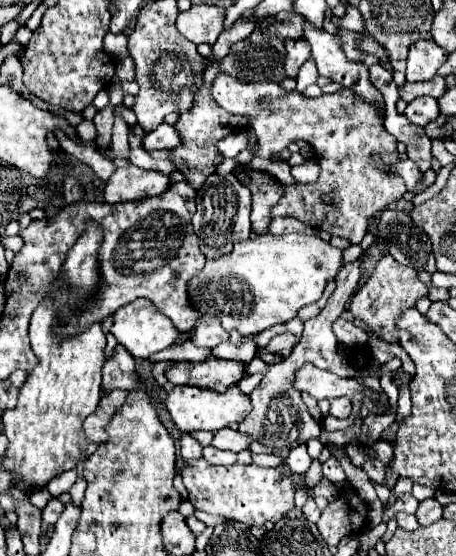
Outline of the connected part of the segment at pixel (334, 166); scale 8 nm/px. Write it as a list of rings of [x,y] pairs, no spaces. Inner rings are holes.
[[[219,72],[211,84],[211,96],[227,112],[251,118],[251,128],[258,138],[258,150],[255,156],[269,160],[273,154],[281,153],[284,148],[296,140],[305,140],[315,148],[315,154],[317,154],[317,160],[321,166],[321,174],[319,174],[317,182],[283,186],[285,194],[281,198],[281,202],[273,208],[273,212],[271,212],[273,218],[291,216],[291,218],[297,218],[303,224],[309,224],[309,226],[323,230],[331,236],[341,236],[341,238],[347,238],[351,244],[359,244],[367,232],[369,218],[377,210],[383,210],[387,204],[403,198],[403,194],[407,192],[401,176],[387,172],[387,170],[379,170],[373,164],[373,154],[380,155],[382,159],[398,157],[397,140],[383,128],[383,118],[379,116],[379,112],[375,112],[371,108],[371,104],[355,98],[355,94],[351,94],[349,90],[339,90],[335,94],[321,94],[319,98],[303,98],[299,92],[285,92],[281,86],[277,86],[273,82],[261,82],[261,84],[259,82],[241,82],[239,78]],[[321,194],[331,194],[333,206],[325,206],[321,202]]]

